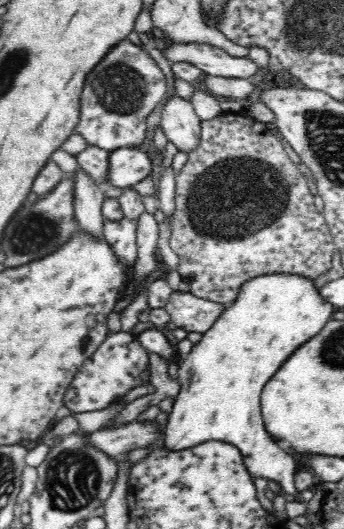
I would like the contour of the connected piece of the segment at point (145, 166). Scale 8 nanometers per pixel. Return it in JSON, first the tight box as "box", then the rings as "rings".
{"box":[104,148,152,191],"rings":[[[121,148],[112,151],[109,155],[104,191],[107,191],[109,186],[122,190],[137,185],[152,173],[151,160],[147,153],[140,149]]]}

